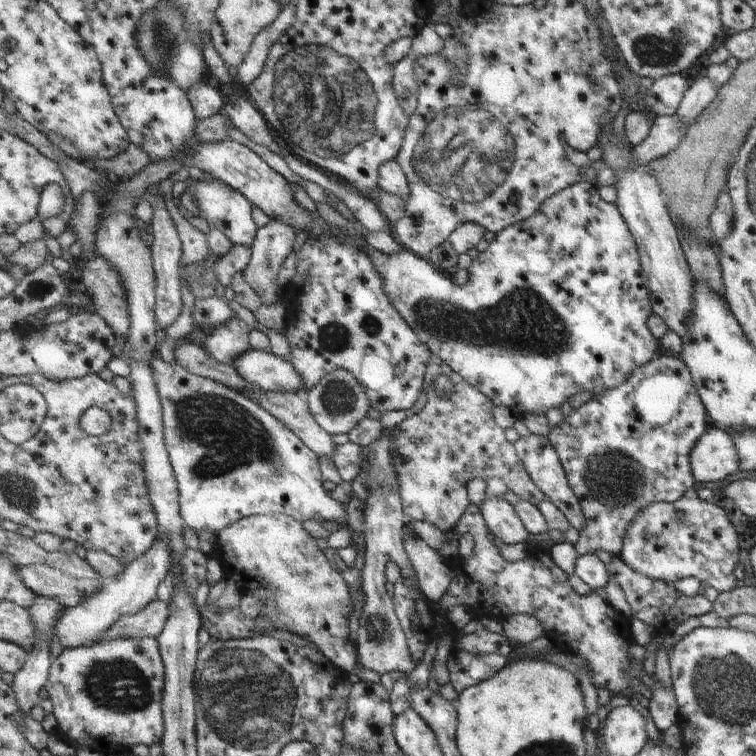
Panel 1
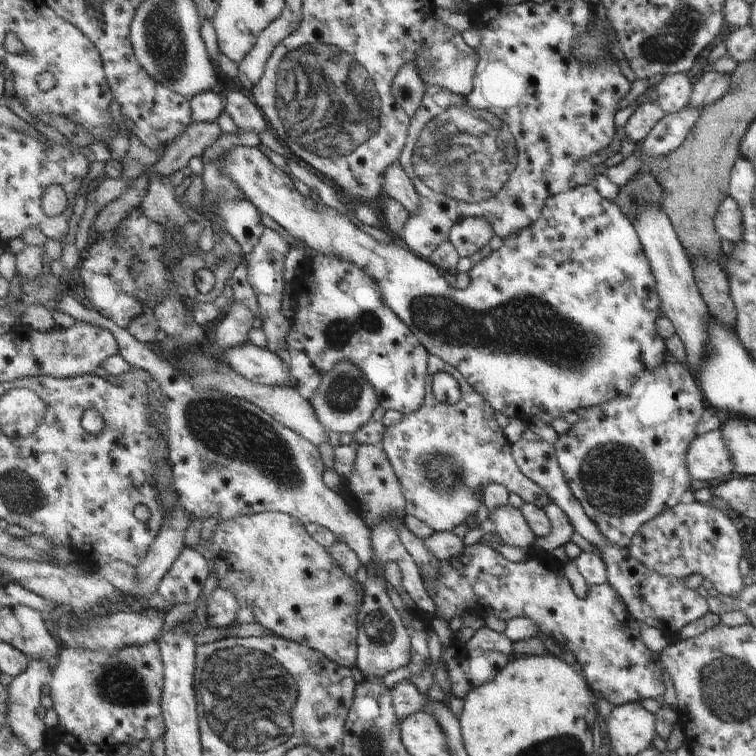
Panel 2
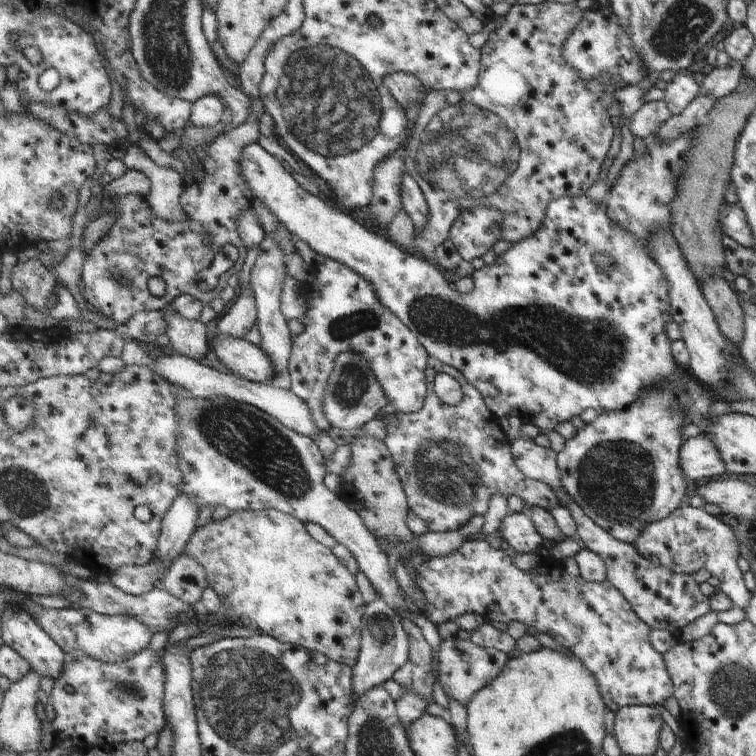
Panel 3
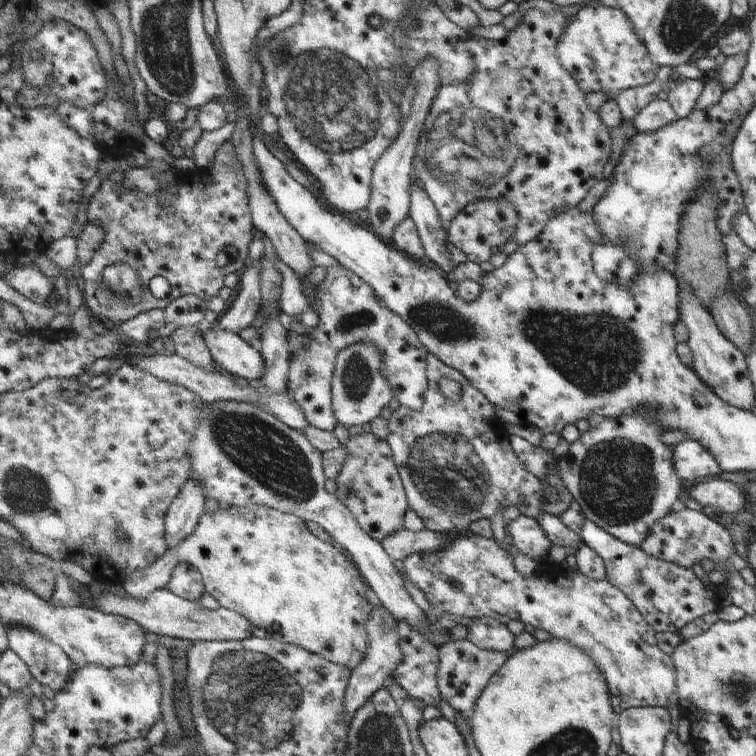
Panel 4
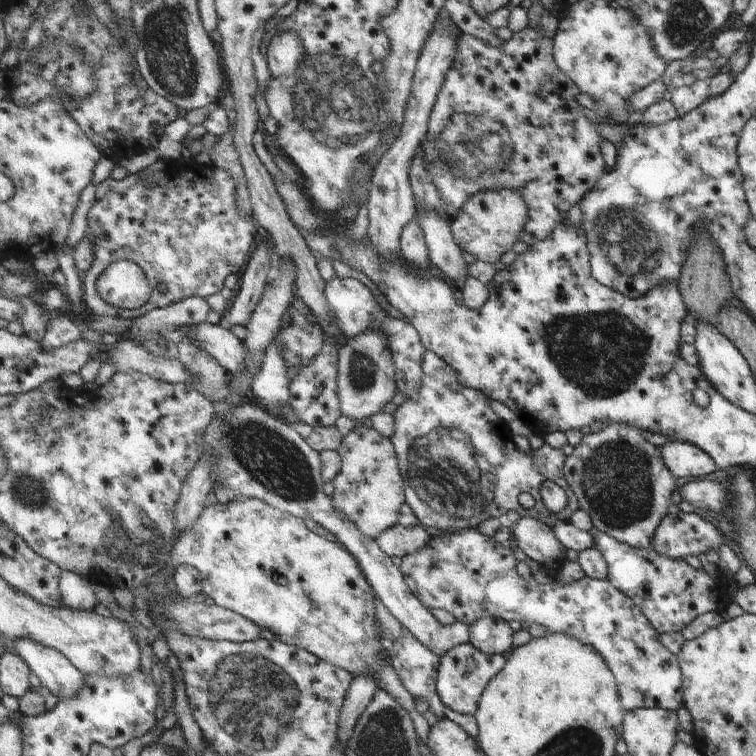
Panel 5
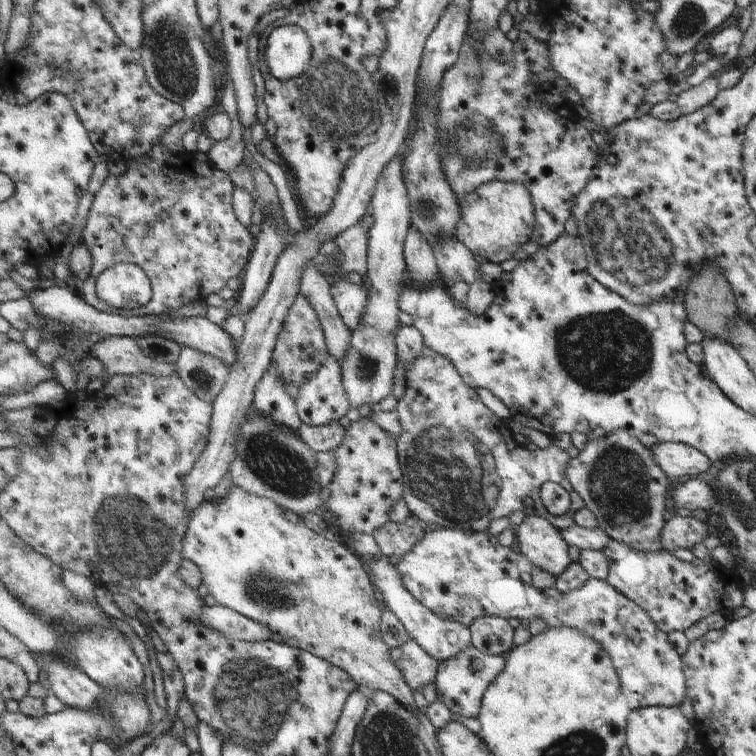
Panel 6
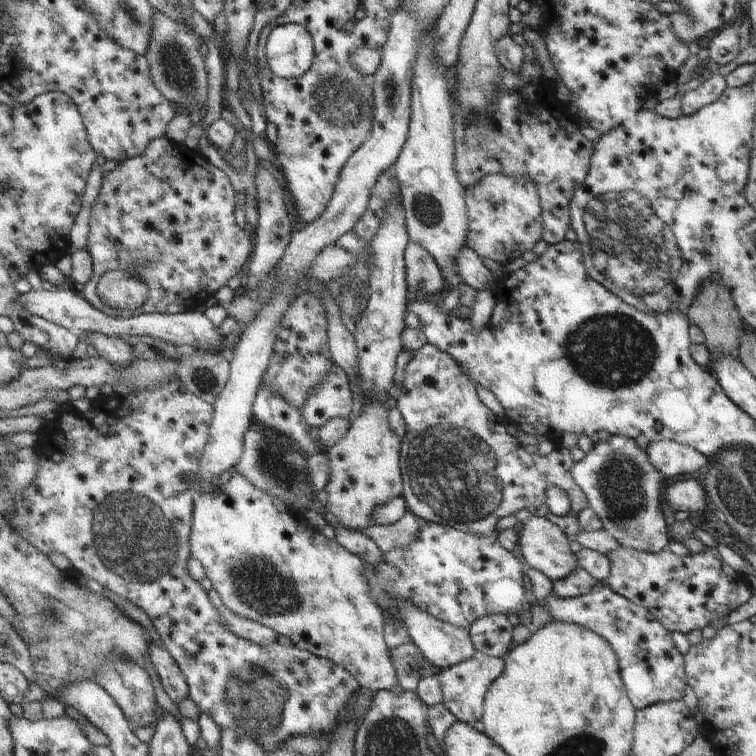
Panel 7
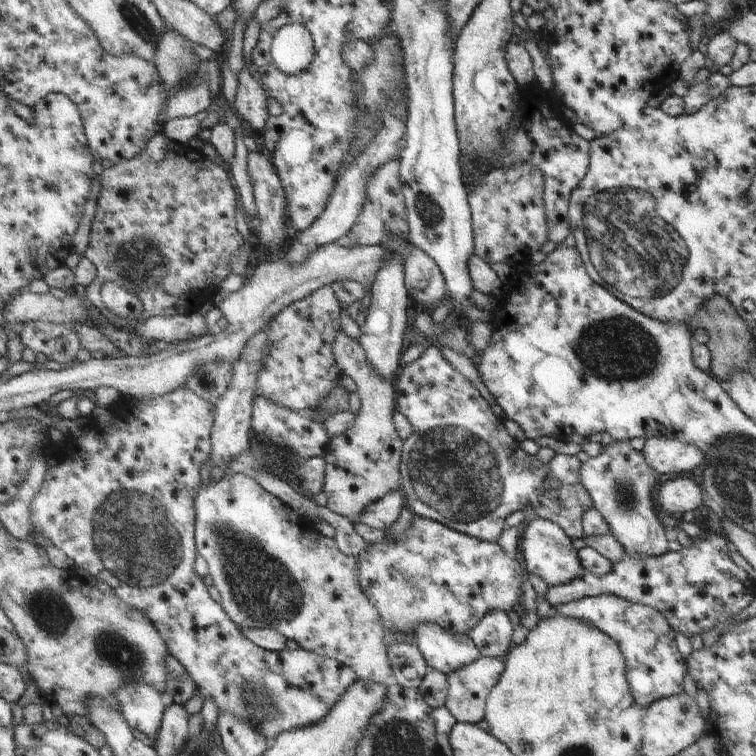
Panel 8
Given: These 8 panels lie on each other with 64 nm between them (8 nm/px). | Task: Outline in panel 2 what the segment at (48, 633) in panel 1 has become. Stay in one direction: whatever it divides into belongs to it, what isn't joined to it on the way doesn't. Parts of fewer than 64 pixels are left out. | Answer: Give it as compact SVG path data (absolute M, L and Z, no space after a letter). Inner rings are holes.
M30 660L29 668L23 674L16 676L8 688L9 714L7 714L5 728L9 728L19 742L23 742L34 752L45 749L45 744L47 744L49 728L45 727L45 722L38 716L38 708L43 698L43 686L51 683L52 680L53 672L45 660Z

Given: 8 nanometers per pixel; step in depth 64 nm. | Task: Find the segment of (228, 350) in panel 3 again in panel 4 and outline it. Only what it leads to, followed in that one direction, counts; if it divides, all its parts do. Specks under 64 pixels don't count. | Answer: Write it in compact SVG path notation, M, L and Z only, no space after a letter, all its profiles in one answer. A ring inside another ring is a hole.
M220 327L205 328L201 336L223 371L250 383L263 376L265 360L257 344L245 342L239 334Z

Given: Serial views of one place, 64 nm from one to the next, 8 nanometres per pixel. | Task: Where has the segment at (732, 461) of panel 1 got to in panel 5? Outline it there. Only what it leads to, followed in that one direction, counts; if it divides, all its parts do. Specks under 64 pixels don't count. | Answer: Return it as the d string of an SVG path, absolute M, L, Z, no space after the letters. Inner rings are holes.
M669 441L659 446L659 458L663 466L671 472L675 478L697 478L697 476L709 476L717 470L713 460L697 445L688 442Z

